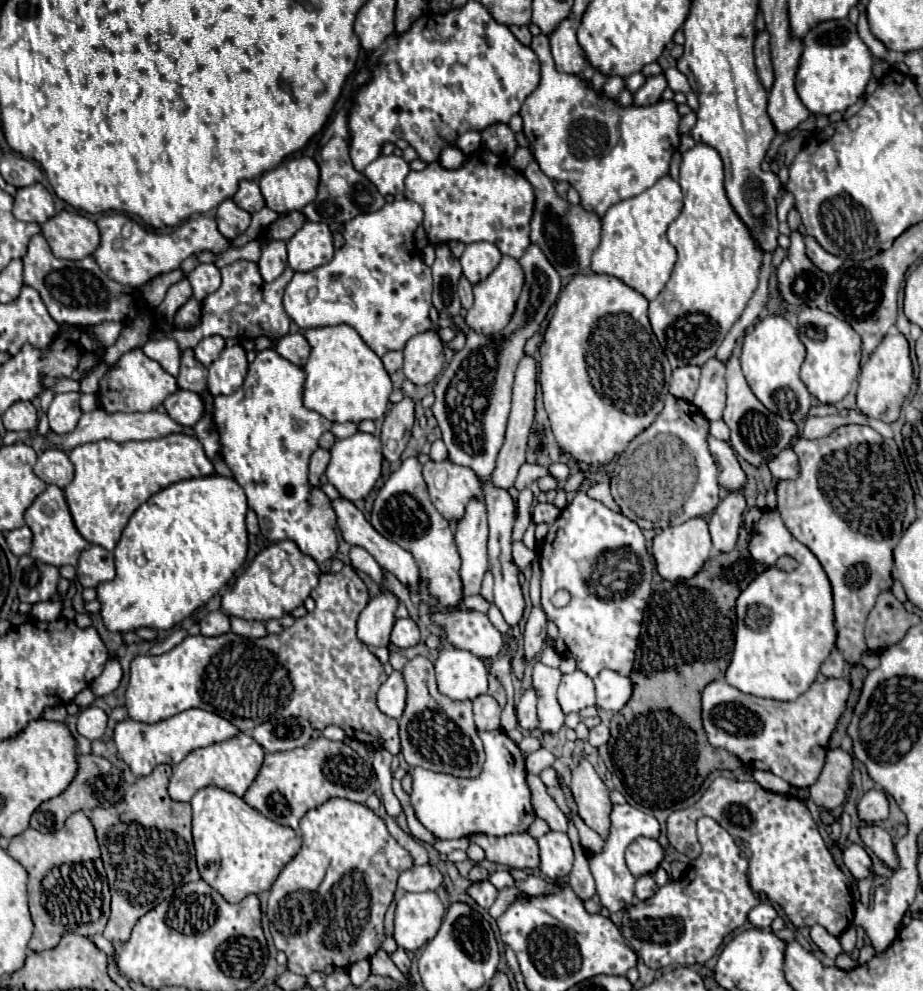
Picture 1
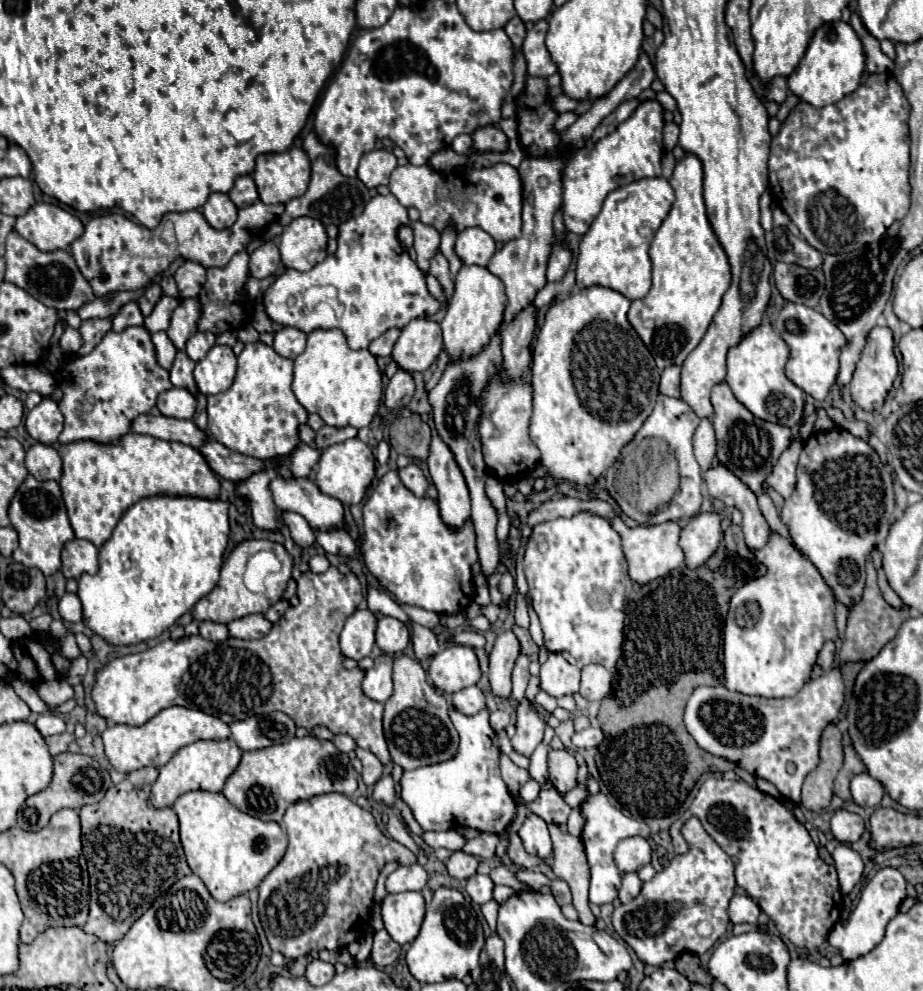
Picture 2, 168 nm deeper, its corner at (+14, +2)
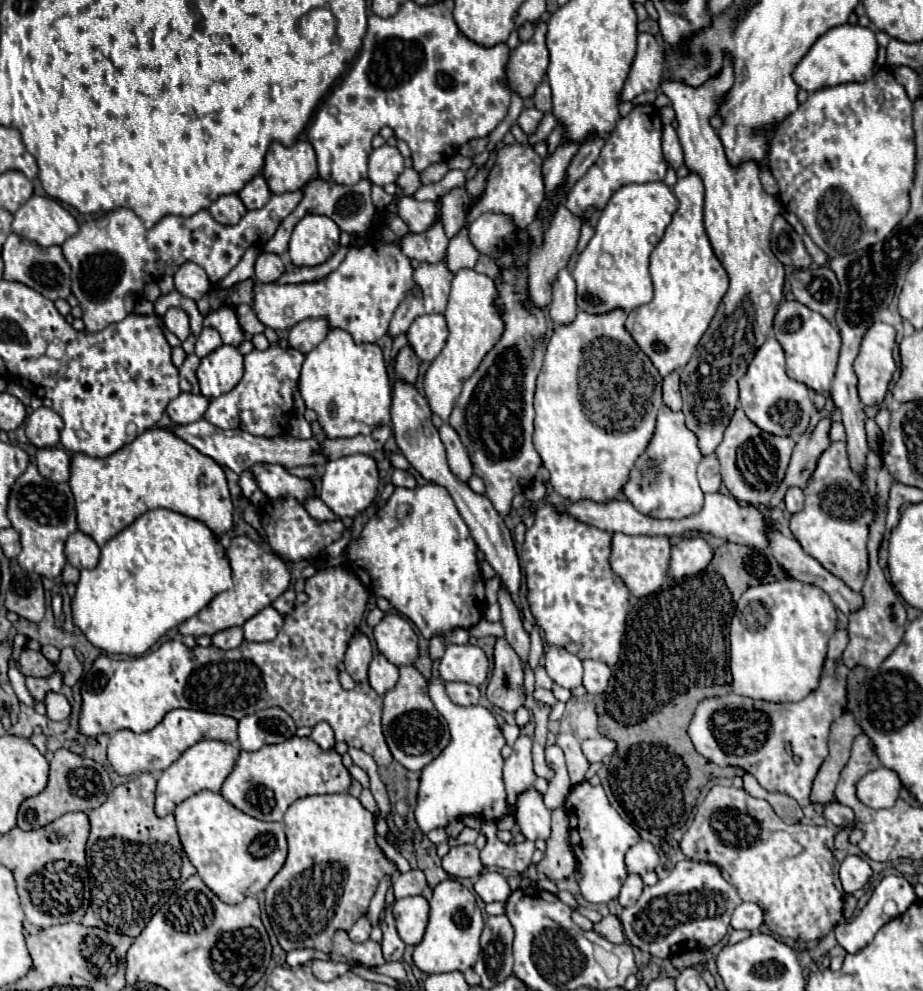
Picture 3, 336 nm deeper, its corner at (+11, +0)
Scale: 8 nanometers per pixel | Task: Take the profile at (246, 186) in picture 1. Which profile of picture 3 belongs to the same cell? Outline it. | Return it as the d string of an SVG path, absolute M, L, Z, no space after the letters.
M257 174L241 192L239 192L243 204L247 206L247 210L255 210L255 208L263 208L269 198L271 198L271 190L263 178L263 174Z

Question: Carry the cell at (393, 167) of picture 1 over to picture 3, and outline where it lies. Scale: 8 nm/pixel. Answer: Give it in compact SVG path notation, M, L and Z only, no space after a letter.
M381 146L371 152L369 156L369 180L373 184L385 186L397 182L399 174L403 172L403 156L395 146Z

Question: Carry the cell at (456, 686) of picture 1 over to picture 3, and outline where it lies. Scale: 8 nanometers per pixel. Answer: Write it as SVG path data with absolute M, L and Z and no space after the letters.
M449 644L445 656L441 658L439 674L447 682L467 682L467 684L483 684L489 672L489 660L479 646L465 644Z

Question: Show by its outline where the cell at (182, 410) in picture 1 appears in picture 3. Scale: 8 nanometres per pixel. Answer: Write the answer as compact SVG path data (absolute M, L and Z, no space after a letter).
M181 392L175 400L169 402L167 414L175 424L191 424L203 418L209 406L209 398L203 394L189 394Z

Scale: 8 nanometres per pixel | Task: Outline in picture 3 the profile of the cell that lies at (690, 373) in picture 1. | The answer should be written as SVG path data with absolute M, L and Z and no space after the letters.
M673 372L663 380L663 402L673 410L681 410L681 392L679 392L679 374Z

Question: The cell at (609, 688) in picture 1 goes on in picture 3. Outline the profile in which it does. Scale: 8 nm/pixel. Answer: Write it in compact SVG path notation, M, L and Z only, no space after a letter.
M583 660L583 686L591 694L601 694L607 688L607 682L611 678L611 670L605 662L599 660Z

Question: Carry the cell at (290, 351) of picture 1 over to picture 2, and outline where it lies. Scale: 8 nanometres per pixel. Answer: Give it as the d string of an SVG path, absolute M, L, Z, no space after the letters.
M282 328L282 330L278 330L274 334L272 348L282 358L294 360L298 354L304 352L304 346L306 346L306 334L300 332L300 330L296 330L296 328Z

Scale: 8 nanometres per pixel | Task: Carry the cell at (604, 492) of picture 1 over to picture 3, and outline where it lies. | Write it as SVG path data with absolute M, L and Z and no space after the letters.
M613 534L609 564L611 564L611 570L625 582L629 592L637 598L643 598L661 588L665 580L665 572L667 572L669 554L671 554L671 544L669 544L669 538L665 536Z

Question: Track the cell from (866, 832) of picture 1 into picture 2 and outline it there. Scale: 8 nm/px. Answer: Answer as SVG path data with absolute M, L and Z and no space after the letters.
M838 810L832 820L830 820L830 826L832 826L832 834L836 840L844 842L844 844L852 844L856 840L860 840L860 836L864 834L864 818L858 816L858 814L852 814L852 812L846 812L846 810Z

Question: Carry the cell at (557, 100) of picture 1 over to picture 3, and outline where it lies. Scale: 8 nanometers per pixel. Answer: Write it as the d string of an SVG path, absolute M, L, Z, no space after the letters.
M651 104L635 106L629 114L621 116L617 122L617 128L607 138L607 144L603 146L597 162L589 168L589 172L571 188L567 194L565 206L575 212L575 216L583 216L585 208L595 206L597 210L603 210L609 202L609 198L625 184L645 184L645 182L657 182L663 180L667 172L667 162L661 152L661 116L659 110Z

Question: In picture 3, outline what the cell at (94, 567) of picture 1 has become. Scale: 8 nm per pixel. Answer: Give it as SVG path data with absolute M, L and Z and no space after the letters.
M81 530L73 532L65 542L65 556L67 556L69 564L75 566L77 570L95 568L95 564L99 562L99 554L101 554L101 550L95 544L95 540Z

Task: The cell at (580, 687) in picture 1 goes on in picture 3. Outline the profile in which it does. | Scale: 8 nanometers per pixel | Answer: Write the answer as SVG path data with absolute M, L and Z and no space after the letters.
M549 646L545 650L545 668L551 680L563 688L573 690L581 684L583 676L581 660L561 646Z

